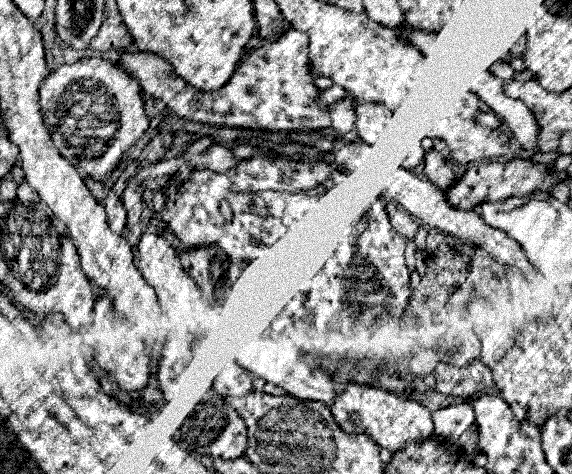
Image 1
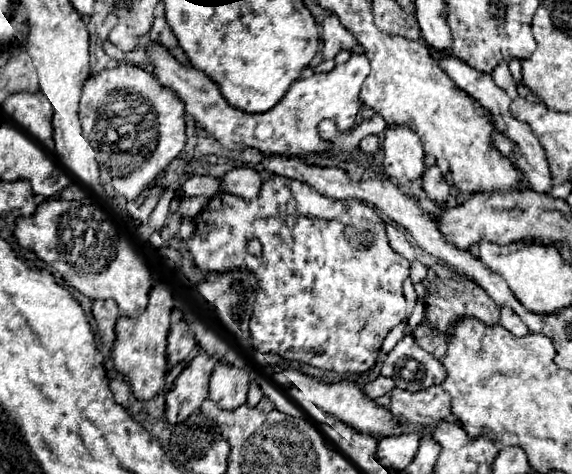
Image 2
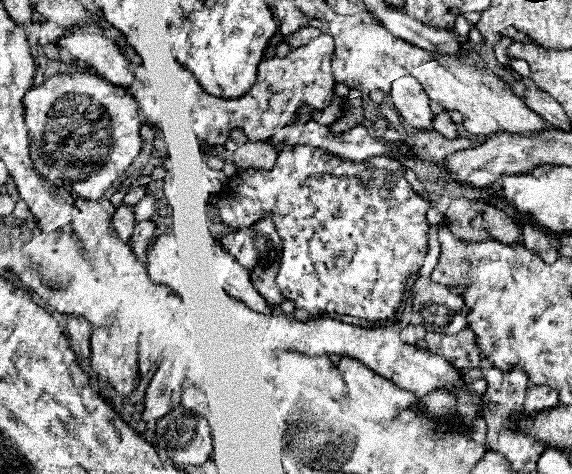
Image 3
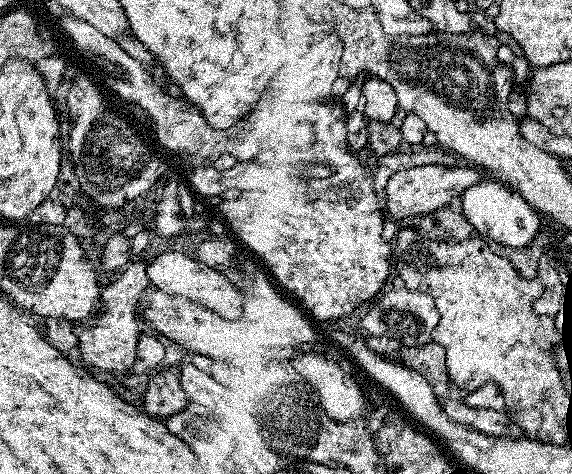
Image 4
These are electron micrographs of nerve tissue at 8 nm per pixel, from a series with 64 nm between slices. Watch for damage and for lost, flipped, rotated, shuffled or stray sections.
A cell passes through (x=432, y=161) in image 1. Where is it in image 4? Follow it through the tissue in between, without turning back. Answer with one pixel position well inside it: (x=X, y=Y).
(x=414, y=131)

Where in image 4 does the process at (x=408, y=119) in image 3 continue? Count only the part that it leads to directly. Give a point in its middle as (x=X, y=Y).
(x=381, y=102)

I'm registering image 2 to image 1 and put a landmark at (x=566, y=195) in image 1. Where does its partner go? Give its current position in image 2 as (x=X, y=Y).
(x=567, y=242)

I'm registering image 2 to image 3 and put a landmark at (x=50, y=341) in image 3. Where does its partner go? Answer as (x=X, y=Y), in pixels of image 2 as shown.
(x=69, y=323)

